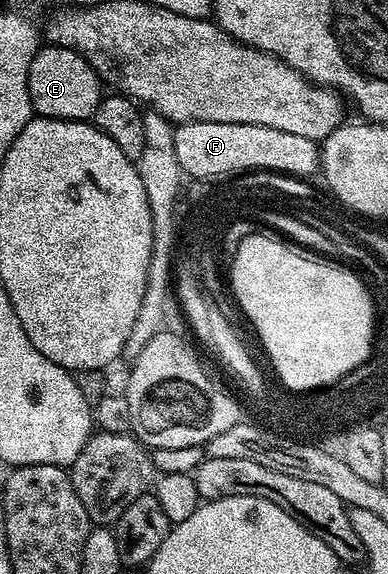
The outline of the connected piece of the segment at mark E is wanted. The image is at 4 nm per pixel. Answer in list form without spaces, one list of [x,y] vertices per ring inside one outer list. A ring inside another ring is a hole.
[[[51,43],[37,49],[30,63],[28,86],[33,114],[63,121],[91,122],[102,96],[101,79],[92,70],[90,63],[86,63],[86,59],[78,55],[78,51]]]

